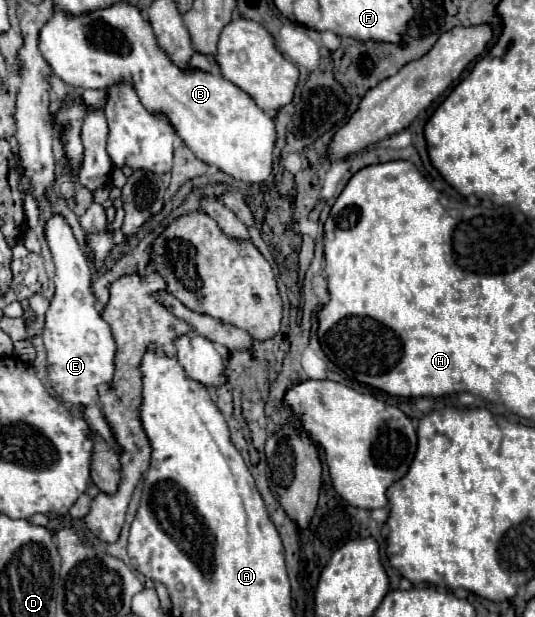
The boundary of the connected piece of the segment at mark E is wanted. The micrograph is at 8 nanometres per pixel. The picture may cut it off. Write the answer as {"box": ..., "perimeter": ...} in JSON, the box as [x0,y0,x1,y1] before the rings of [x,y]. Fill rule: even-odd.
{"box":[42,213,116,411],"perimeter":[[[52,213],[52,219],[48,219],[46,223],[46,241],[52,249],[56,263],[56,293],[52,297],[42,329],[44,347],[48,355],[48,375],[60,399],[78,405],[84,411],[90,403],[98,405],[96,385],[108,383],[112,379],[116,347],[110,327],[102,321],[100,311],[94,305],[96,299],[90,291],[90,267],[64,215]]]}

